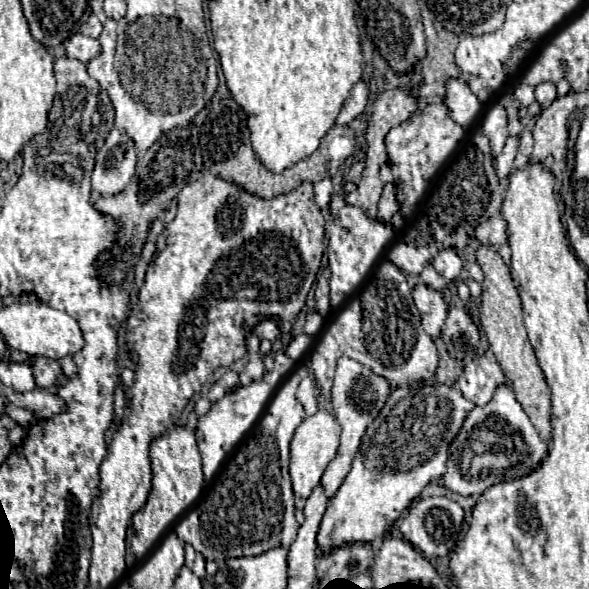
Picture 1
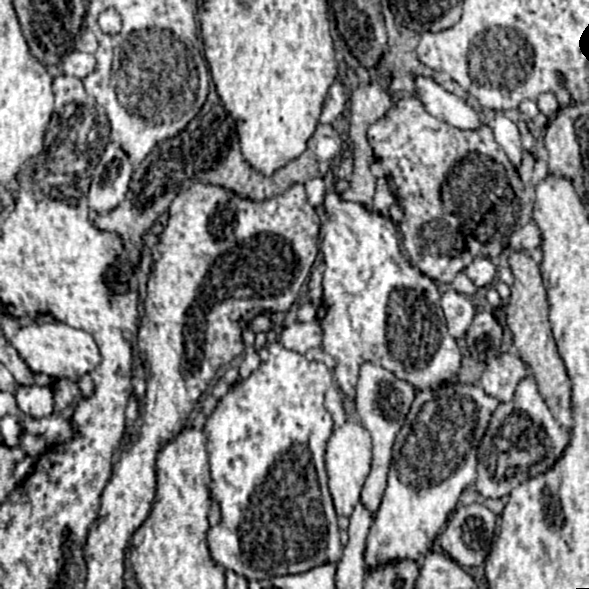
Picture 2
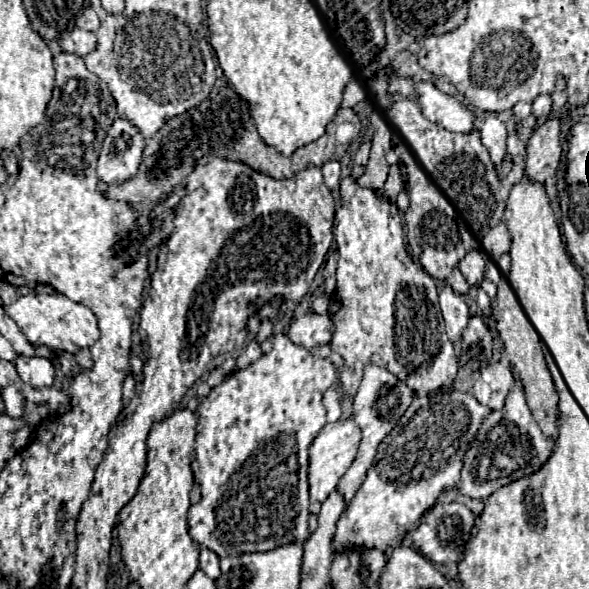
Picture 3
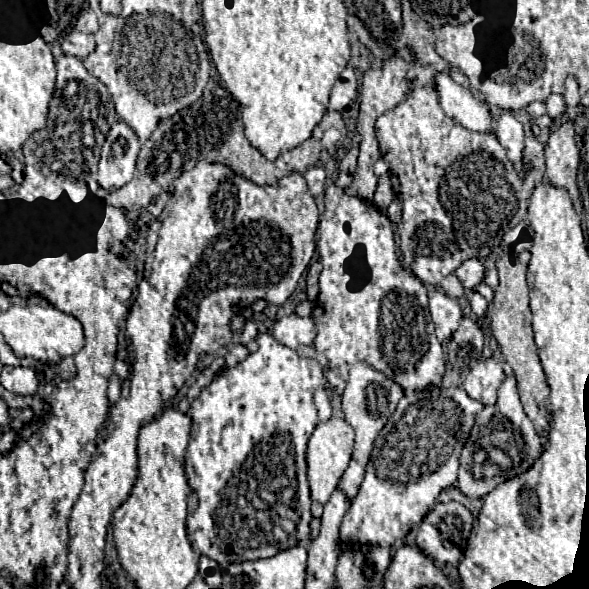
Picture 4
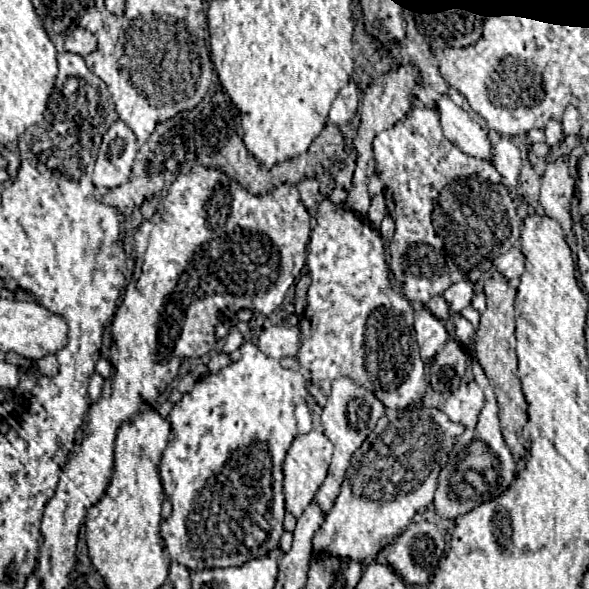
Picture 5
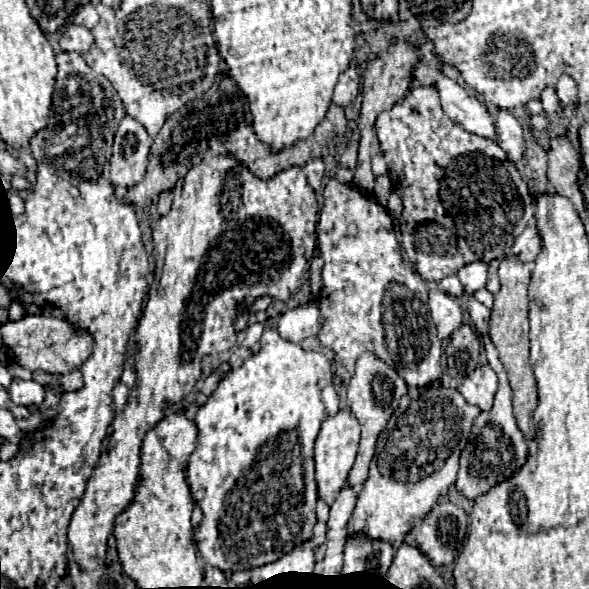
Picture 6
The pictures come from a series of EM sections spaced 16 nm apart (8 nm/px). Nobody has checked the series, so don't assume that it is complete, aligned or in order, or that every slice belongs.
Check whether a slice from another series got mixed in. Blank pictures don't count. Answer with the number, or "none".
none

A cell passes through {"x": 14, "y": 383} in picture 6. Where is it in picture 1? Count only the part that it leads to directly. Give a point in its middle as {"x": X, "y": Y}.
{"x": 20, "y": 378}

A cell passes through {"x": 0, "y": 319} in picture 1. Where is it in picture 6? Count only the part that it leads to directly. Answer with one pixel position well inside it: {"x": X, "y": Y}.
{"x": 41, "y": 343}

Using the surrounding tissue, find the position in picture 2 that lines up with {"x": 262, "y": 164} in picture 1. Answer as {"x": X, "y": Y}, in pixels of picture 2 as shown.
{"x": 251, "y": 169}

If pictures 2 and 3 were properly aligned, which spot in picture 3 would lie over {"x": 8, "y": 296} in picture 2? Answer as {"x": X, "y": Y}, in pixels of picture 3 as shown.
{"x": 8, "y": 264}

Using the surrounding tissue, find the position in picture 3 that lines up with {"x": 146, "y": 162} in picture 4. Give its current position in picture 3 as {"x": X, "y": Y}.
{"x": 154, "y": 157}

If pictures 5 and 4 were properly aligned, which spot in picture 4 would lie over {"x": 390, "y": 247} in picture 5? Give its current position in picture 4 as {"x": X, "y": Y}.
{"x": 399, "y": 229}

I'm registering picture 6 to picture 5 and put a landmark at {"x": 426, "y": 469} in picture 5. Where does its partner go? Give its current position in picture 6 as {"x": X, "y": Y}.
{"x": 446, "y": 450}

